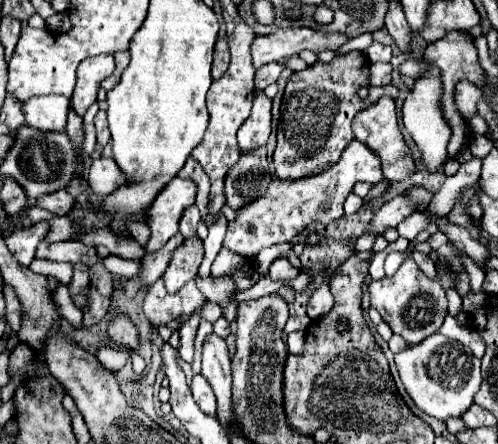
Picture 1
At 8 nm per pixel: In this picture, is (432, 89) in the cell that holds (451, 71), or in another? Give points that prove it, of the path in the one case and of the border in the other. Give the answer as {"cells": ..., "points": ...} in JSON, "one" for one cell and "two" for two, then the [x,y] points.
{"cells":"two","points":[[427,63],[434,64],[434,66],[440,69],[442,97],[440,98],[439,107],[452,131],[447,147],[448,150]]}

